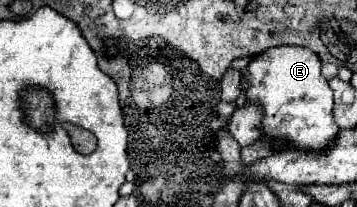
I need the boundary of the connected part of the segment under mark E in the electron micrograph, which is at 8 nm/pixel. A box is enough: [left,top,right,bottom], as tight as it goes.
[240,46,340,154]

